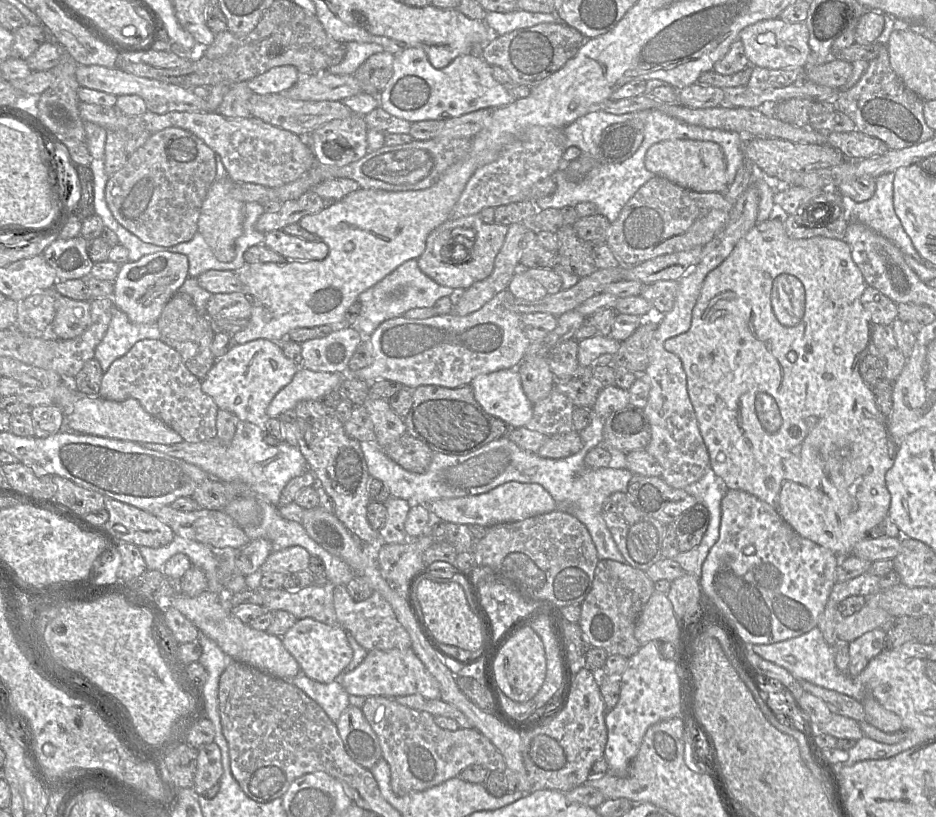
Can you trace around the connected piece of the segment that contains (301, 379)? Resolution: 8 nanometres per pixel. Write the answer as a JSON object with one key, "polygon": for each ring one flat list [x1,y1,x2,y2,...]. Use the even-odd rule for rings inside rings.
{"polygon":[[300,367,291,382,281,389,267,408,268,418,278,418,305,400,320,400,329,392,338,389,343,381,339,372,317,372]]}

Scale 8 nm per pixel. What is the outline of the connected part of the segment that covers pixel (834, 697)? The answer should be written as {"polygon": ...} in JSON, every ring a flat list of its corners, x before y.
{"polygon":[[797,680,804,691,820,698,832,714,846,716,858,722,865,721,864,707,861,702,845,694,817,686,808,681]]}

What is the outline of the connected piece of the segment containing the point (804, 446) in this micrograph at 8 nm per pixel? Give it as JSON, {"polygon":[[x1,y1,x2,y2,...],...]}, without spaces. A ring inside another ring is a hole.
{"polygon":[[775,214,756,223,738,241,731,254,707,274,692,311,689,330,664,343,665,349,676,354,682,362,688,395,713,471,724,480,728,489,745,491,766,502,801,537,832,551,840,558,851,554,854,546,868,537,869,531,888,515,891,495,885,475,893,466,898,449,898,442,888,428,888,418,879,410,872,387,860,375,862,359,873,352,873,323,861,303,861,295,867,286,844,240,821,236,791,239,786,234,782,216]]}

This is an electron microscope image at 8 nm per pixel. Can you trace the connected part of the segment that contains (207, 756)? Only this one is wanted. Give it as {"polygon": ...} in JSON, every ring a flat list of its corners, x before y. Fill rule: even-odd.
{"polygon":[[215,742,196,749,198,759,193,789,198,795,203,795,219,782,223,774,221,750]]}

